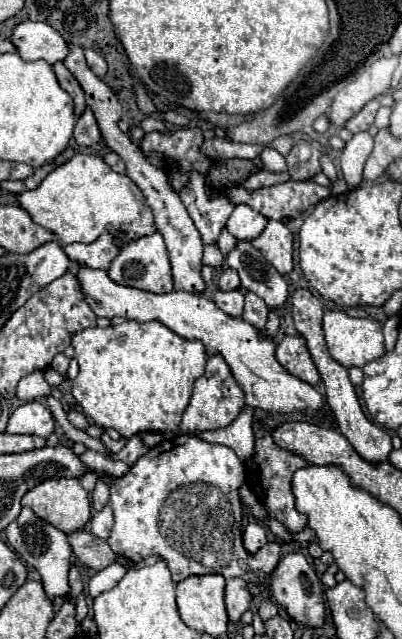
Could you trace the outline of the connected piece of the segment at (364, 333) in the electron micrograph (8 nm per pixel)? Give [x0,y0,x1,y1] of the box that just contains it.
[323,310,385,368]

